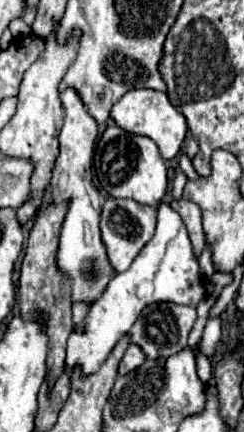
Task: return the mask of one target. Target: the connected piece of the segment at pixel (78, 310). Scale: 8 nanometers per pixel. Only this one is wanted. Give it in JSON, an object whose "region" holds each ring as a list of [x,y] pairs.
{"region":[[[85,301],[73,303],[73,323],[75,323],[75,329],[83,329],[83,317],[87,317],[89,309],[91,309],[91,303],[85,303]]]}

